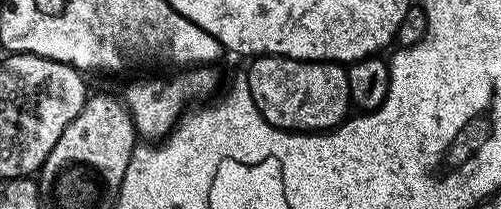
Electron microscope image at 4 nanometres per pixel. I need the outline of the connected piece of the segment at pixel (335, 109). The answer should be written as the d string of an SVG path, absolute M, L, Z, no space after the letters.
M258 55L247 70L251 97L271 125L281 131L320 133L345 122L351 111L347 70L336 61L292 59L286 55Z

